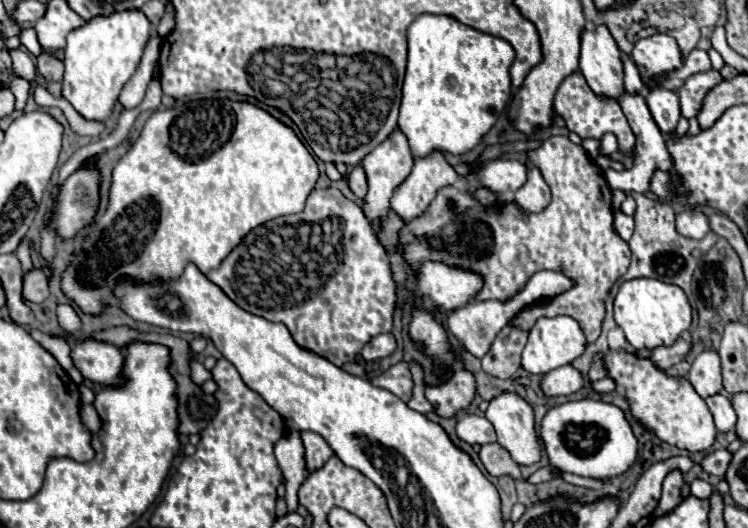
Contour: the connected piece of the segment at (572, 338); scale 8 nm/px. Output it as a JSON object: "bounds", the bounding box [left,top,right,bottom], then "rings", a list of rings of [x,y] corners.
{"bounds":[522,316,586,374],"rings":[[[554,316],[554,318],[538,318],[528,334],[528,342],[522,352],[522,368],[532,374],[546,374],[554,368],[570,364],[584,352],[586,340],[578,326],[578,322],[570,316]]]}

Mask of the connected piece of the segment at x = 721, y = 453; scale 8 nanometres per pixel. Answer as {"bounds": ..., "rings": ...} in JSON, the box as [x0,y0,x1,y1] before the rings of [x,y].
{"bounds":[700,450,732,478],"rings":[[[716,450],[716,452],[708,454],[708,456],[700,462],[700,466],[702,466],[704,472],[722,478],[724,472],[726,472],[726,468],[728,468],[728,464],[730,464],[730,458],[732,458],[732,454],[730,454],[728,450]]]}

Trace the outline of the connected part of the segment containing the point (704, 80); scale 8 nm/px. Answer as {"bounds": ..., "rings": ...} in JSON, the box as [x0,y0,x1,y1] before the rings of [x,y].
{"bounds":[678,70,722,118],"rings":[[[708,70],[708,72],[700,72],[700,74],[690,76],[686,80],[686,84],[682,86],[682,90],[678,92],[682,114],[686,118],[696,116],[700,106],[702,106],[702,100],[706,96],[706,92],[710,88],[714,88],[718,82],[722,82],[722,76],[720,76],[718,70]]]}

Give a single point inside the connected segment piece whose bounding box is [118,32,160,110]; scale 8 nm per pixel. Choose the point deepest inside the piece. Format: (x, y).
(132, 94)

